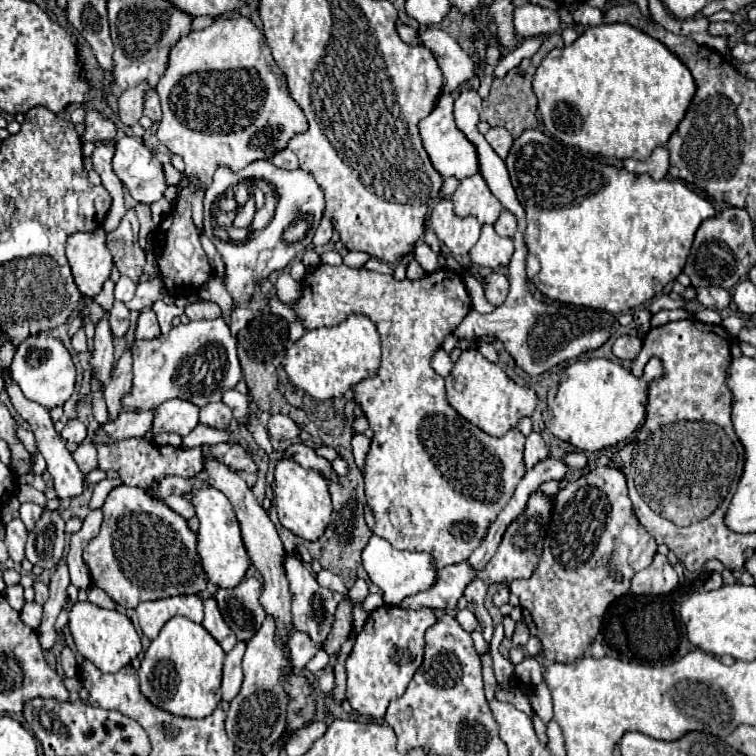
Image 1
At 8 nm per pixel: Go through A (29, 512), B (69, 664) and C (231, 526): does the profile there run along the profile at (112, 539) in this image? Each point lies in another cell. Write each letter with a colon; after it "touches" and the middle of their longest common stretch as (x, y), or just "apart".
A: apart
B: apart
C: touches (200, 557)

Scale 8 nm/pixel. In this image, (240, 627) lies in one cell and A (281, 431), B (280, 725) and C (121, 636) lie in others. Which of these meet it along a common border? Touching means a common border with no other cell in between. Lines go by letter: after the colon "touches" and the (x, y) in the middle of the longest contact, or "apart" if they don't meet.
A: apart
B: touches (258, 629)
C: apart

